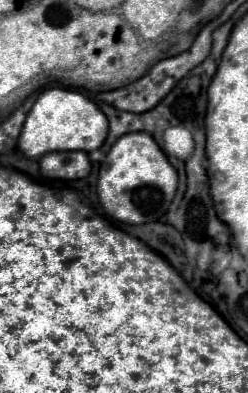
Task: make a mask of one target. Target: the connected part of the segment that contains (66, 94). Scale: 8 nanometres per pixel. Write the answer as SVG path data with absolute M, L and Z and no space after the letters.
M45 89L31 107L23 131L19 135L19 149L29 159L39 159L51 151L95 151L103 145L109 133L105 113L79 91L71 89Z

